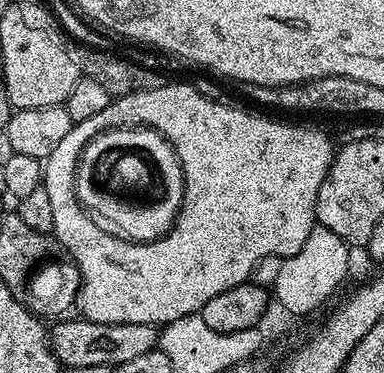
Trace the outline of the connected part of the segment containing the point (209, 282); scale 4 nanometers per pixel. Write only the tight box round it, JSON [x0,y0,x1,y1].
[42,89,328,323]

